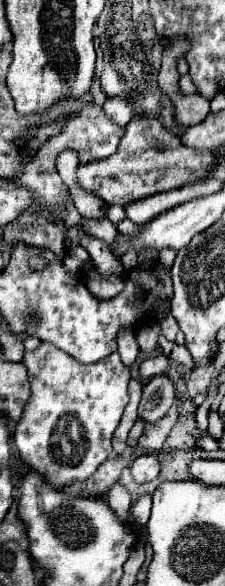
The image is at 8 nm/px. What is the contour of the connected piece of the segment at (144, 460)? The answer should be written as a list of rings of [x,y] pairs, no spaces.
[[[140,456],[132,462],[130,466],[130,472],[132,472],[132,478],[138,482],[138,484],[144,484],[144,482],[152,482],[158,472],[160,472],[160,462],[158,458],[154,456]]]

